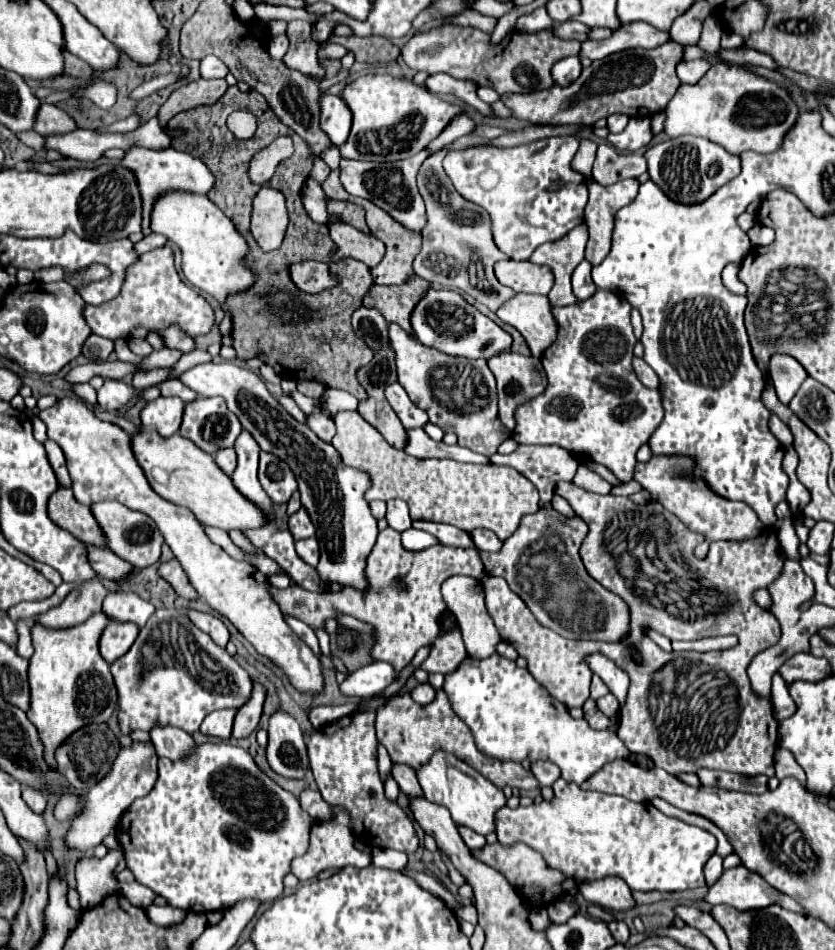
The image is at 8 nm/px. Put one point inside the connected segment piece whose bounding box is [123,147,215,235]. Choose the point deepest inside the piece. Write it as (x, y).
(157, 172)

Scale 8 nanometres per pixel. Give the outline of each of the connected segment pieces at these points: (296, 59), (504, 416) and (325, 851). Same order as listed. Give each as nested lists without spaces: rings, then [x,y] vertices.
[[[305,21],[288,23],[287,36],[290,44],[283,62],[291,69],[299,69],[302,73],[323,77],[325,71],[319,67],[317,61],[319,43],[313,39],[311,33],[313,33],[313,25]]]
[[[503,351],[499,355],[495,355],[493,359],[487,361],[489,369],[493,371],[495,379],[497,379],[497,391],[499,391],[499,419],[503,421],[505,427],[515,429],[515,411],[517,407],[521,407],[523,403],[529,403],[531,399],[535,399],[537,395],[541,395],[545,391],[545,375],[543,375],[543,367],[541,361],[535,357],[525,357],[513,351]]]
[[[335,807],[335,821],[333,823],[315,823],[311,829],[311,845],[305,855],[293,859],[291,871],[299,881],[309,881],[315,879],[323,869],[339,869],[345,865],[353,867],[367,867],[371,863],[371,855],[363,853],[353,847],[353,833],[349,827],[349,817],[343,809]]]

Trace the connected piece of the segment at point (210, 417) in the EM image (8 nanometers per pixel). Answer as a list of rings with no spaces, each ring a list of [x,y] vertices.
[[[197,397],[185,405],[181,435],[191,439],[199,449],[215,453],[223,447],[233,447],[241,423],[235,413],[227,409],[225,399]]]

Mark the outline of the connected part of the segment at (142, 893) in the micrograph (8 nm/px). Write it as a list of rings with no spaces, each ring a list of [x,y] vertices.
[[[133,881],[133,883],[119,883],[117,891],[123,893],[133,905],[143,907],[143,909],[147,909],[155,901],[155,891],[151,891],[149,887],[143,887],[137,881]]]

